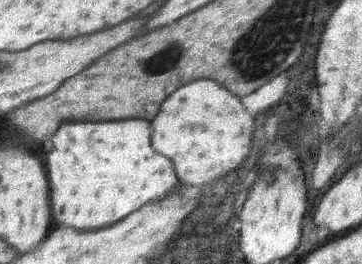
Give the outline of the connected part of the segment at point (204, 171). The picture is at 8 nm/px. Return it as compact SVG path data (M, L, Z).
M201 78L167 97L163 113L151 121L151 125L155 125L155 141L151 141L151 145L179 165L176 174L190 188L198 189L202 183L227 175L227 171L235 169L247 157L251 149L253 115L247 113L239 97L217 81Z

